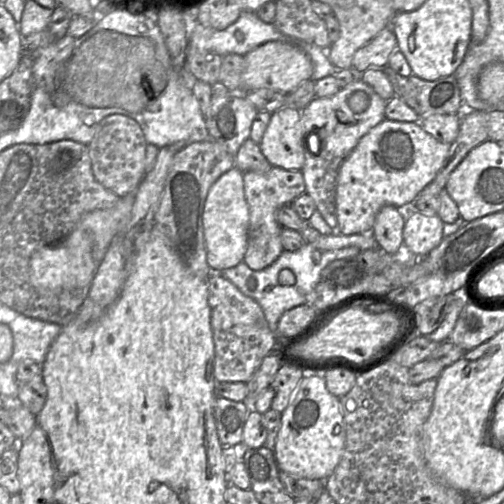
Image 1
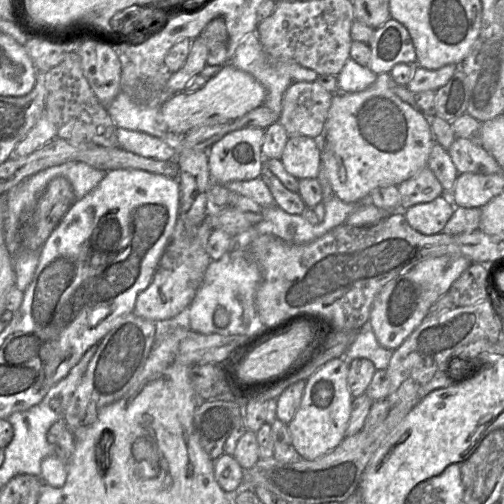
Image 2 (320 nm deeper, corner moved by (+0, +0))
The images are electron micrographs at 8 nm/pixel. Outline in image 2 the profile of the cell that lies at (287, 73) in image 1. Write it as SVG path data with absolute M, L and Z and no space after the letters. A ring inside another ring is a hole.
M226 63L198 91L172 94L161 107L162 120L172 135L182 137L198 126L232 122L264 104L266 90L251 74Z

